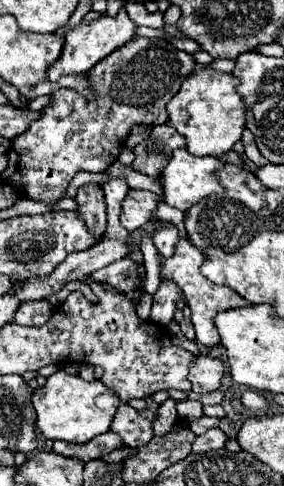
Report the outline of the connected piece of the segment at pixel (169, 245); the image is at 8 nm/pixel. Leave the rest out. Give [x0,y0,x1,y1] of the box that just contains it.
[152,224,178,258]

